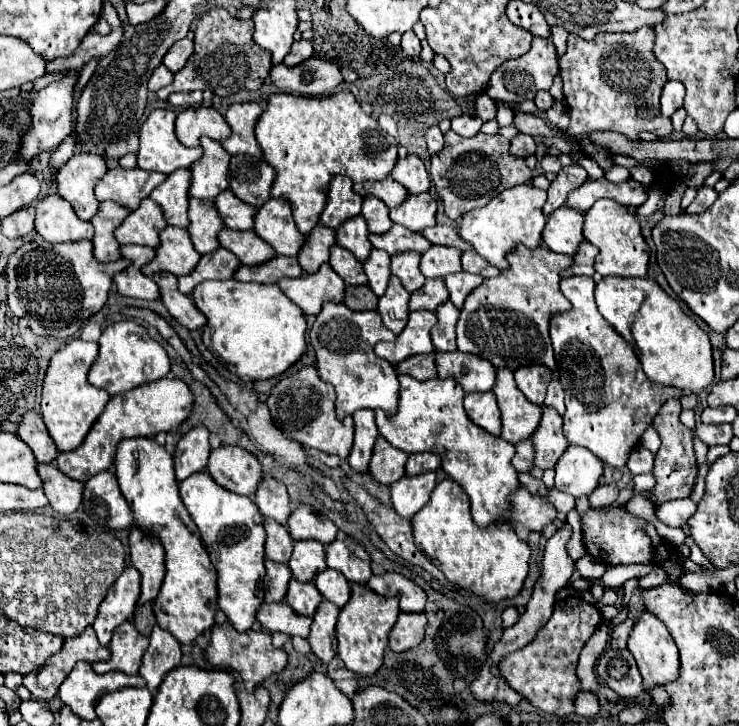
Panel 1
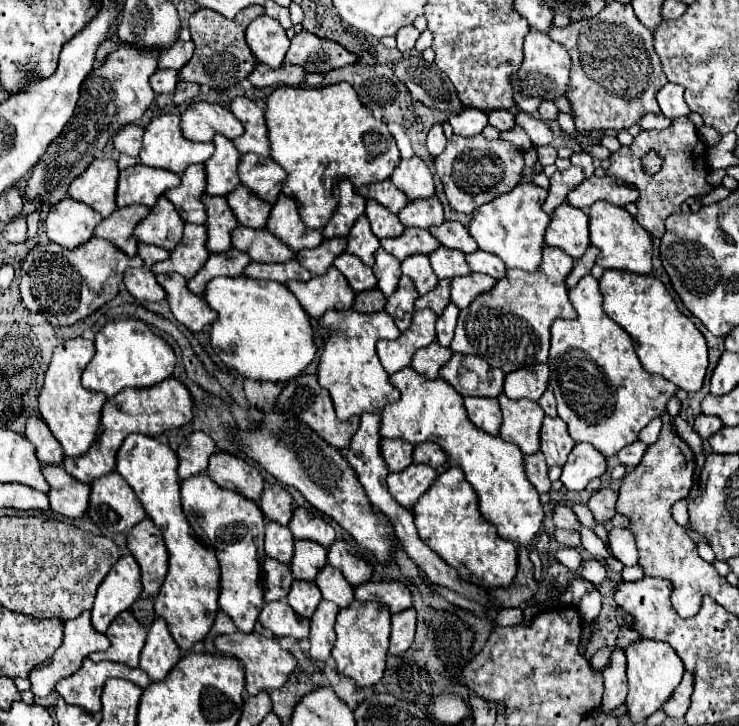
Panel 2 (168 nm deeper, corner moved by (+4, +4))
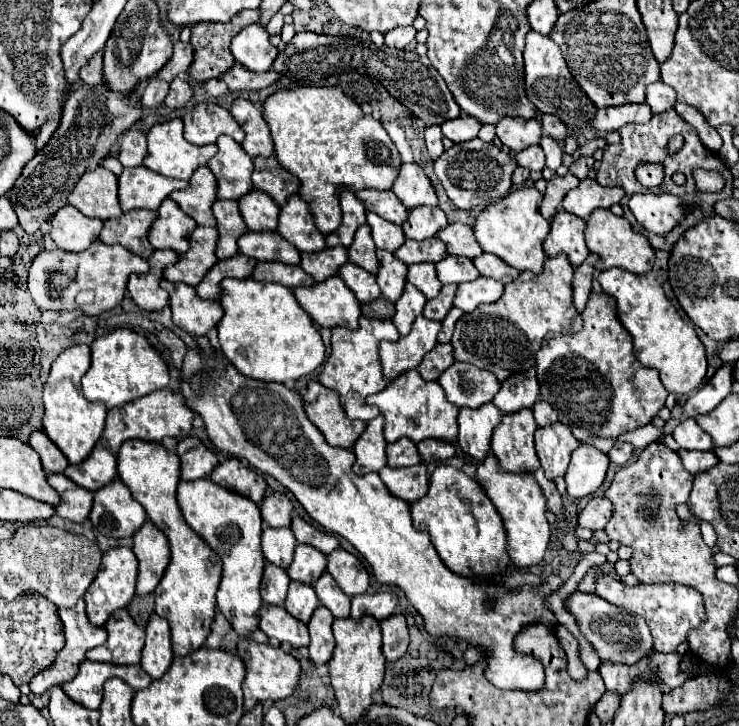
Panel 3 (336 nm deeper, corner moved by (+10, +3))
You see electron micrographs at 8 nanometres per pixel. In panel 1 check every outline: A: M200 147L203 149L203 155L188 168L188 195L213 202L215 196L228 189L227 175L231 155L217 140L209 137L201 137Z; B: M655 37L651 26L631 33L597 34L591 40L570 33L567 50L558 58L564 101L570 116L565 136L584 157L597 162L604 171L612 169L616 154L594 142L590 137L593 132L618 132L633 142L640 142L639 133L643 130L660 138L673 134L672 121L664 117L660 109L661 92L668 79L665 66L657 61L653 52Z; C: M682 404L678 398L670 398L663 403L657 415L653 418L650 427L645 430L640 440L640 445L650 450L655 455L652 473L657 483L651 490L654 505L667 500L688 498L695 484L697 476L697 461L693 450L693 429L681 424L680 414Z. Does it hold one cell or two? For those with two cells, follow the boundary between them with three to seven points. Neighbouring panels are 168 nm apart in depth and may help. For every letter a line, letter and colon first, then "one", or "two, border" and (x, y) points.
A: one
B: one
C: two, border (650, 427), (658, 434), (660, 440), (660, 445), (655, 455)

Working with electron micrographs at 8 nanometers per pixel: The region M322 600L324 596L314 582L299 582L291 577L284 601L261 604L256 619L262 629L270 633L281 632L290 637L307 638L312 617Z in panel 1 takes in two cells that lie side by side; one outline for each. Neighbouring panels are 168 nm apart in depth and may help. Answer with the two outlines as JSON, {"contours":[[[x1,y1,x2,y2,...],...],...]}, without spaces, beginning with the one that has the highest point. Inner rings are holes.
{"contours":[[[291,577,284,601,295,612,313,617,322,600,324,600,324,596,315,587,314,582,299,582,296,578]],[[287,602,263,603,256,612,256,619,262,629,281,632,290,637,307,638,313,623,312,617,295,612]]]}

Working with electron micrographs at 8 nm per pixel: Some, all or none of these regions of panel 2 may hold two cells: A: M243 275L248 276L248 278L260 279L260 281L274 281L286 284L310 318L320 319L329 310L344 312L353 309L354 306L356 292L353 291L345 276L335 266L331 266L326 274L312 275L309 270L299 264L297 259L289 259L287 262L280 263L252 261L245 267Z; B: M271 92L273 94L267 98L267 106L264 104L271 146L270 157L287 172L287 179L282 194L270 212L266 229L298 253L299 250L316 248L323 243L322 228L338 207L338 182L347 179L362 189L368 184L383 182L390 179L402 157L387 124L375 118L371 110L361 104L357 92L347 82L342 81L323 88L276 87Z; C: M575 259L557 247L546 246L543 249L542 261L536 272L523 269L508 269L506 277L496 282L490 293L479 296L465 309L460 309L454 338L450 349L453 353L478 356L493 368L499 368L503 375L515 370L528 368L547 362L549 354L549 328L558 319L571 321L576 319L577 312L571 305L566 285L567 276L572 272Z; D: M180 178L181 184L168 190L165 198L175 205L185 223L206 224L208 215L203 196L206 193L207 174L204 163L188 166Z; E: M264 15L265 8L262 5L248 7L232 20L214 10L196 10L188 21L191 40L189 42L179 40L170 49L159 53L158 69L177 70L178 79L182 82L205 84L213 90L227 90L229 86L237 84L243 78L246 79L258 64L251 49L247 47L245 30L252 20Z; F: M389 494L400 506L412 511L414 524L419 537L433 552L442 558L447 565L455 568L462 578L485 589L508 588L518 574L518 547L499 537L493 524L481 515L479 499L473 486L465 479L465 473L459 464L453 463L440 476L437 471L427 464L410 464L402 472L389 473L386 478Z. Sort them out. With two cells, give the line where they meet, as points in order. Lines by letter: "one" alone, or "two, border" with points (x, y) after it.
A: two, border (312, 275), (307, 281), (295, 279), (285, 283)
B: two, border (282, 193), (291, 197), (297, 203), (300, 218), (306, 225), (321, 229)
C: one
D: one
E: two, border (190, 40), (194, 44), (192, 56), (177, 70)
F: two, border (438, 476), (413, 504), (412, 510)

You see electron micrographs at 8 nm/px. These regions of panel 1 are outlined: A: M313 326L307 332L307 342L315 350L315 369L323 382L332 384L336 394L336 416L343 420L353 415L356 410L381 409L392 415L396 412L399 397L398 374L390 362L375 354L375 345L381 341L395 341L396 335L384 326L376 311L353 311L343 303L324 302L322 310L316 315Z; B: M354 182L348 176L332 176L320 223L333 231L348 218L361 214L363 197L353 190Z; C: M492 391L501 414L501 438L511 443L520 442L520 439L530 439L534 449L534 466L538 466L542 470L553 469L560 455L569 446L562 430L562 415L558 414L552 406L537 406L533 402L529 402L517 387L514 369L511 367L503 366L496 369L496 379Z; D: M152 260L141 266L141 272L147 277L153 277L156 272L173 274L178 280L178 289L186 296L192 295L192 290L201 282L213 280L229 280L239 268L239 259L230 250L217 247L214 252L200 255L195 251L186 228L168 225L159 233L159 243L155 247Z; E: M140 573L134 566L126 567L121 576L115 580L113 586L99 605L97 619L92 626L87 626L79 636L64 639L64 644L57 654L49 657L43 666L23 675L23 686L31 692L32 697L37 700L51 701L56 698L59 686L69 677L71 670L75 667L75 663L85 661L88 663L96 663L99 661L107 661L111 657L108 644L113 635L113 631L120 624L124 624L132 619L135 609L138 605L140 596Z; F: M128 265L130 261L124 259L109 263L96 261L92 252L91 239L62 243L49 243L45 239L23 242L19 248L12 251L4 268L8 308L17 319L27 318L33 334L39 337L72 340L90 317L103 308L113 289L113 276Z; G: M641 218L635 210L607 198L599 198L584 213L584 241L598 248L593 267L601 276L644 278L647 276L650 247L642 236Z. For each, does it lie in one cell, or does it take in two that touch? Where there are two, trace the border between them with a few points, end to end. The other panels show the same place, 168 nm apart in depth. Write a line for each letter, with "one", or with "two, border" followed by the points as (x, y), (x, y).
A: one
B: one
C: two, border (542, 406), (540, 419), (530, 438)
D: two, border (201, 255), (189, 273), (184, 273), (177, 277)
E: two, border (92, 626), (96, 638), (107, 647)
F: one
G: one

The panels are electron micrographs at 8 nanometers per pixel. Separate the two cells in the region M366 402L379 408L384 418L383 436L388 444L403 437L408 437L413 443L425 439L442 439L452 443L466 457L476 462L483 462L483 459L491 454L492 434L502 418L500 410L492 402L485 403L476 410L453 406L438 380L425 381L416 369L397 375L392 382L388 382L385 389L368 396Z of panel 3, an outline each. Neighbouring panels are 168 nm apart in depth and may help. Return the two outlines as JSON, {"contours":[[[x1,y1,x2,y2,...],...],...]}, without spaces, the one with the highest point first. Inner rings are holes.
{"contours":[[[416,369,397,375,385,389,368,396,366,402,379,408,384,418,383,436,388,444,408,437,413,443,425,439,442,439,458,446,459,408,448,401,438,380,425,381]],[[492,402,476,410,459,408,457,449,466,457,483,462,491,454,492,434,501,418,500,410]]]}

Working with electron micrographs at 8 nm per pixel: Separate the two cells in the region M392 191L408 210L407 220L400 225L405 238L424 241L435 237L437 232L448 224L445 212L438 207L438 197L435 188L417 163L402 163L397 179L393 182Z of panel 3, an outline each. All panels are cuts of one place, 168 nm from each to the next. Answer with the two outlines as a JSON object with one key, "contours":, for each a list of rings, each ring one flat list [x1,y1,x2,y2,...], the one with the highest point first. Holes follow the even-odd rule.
{"contours":[[[402,163,392,191,407,210,419,206,438,206,435,188,417,163]],[[419,206,408,210,407,220,400,227,405,238,424,241,435,237,447,224,448,218,440,207]]]}

